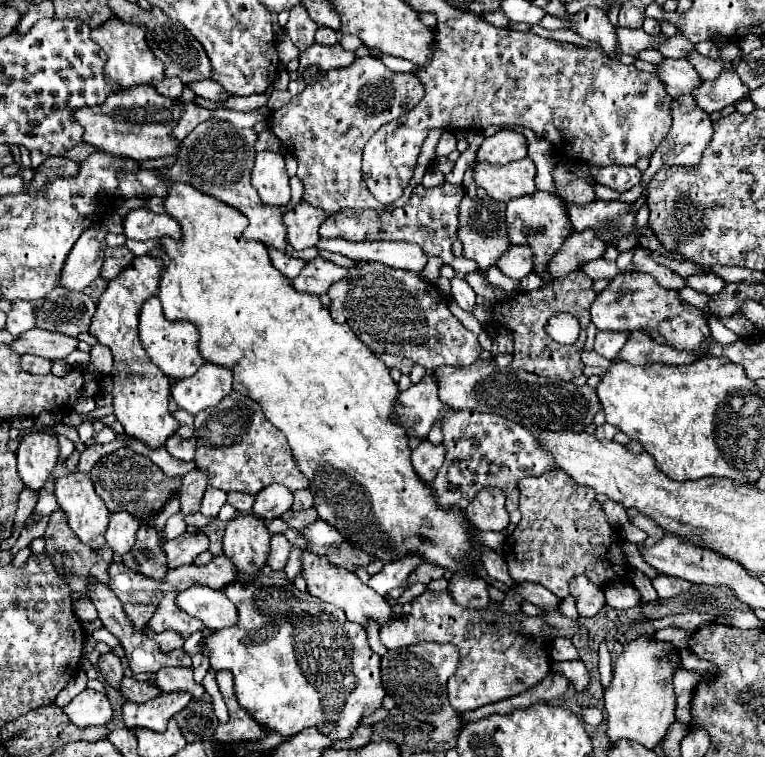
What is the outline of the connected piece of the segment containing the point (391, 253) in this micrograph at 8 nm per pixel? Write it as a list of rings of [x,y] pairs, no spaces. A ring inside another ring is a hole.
[[[319,240],[319,250],[331,250],[353,260],[363,262],[381,262],[389,268],[411,270],[421,274],[427,264],[425,252],[417,244],[409,242],[347,242],[347,240]]]

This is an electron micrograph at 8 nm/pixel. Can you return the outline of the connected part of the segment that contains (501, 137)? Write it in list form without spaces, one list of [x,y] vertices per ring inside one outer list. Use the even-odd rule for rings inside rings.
[[[501,130],[483,140],[477,150],[477,162],[509,164],[527,156],[527,138],[515,130]]]

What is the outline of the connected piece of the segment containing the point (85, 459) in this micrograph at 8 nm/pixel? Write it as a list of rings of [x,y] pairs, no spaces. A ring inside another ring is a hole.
[[[119,434],[119,436],[117,436],[113,442],[109,442],[109,444],[93,444],[93,446],[87,446],[87,448],[81,452],[81,458],[79,458],[79,464],[77,464],[79,472],[89,472],[99,458],[103,458],[103,456],[107,456],[109,452],[115,452],[117,448],[121,448],[121,446],[125,444],[125,440],[129,440],[129,436]]]

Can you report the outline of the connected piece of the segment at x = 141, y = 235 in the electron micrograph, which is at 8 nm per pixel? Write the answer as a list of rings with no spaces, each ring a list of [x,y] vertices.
[[[145,208],[131,210],[123,220],[125,236],[131,240],[151,240],[151,238],[181,238],[181,228],[177,220],[169,214],[155,214]]]

